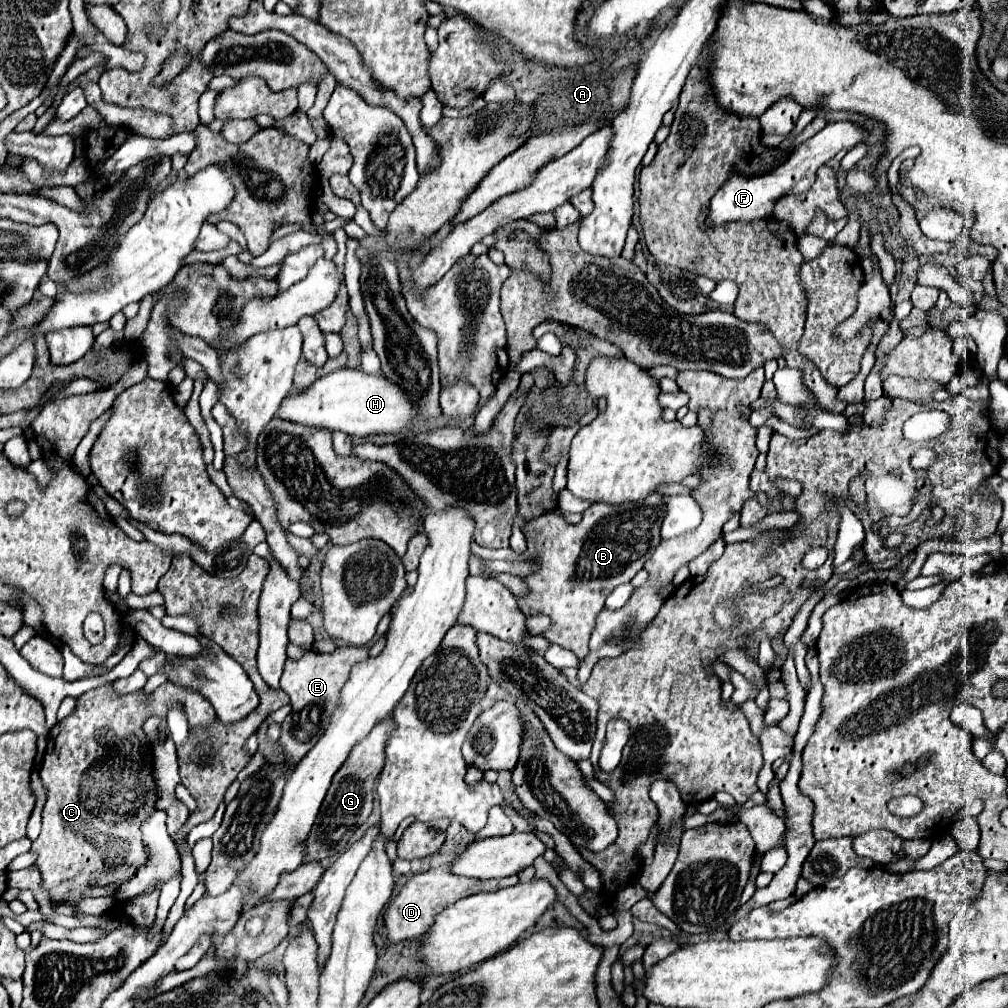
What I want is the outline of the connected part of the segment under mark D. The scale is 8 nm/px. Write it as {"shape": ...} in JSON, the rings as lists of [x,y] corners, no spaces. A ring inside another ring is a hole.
{"shape":[[[445,863],[437,869],[429,869],[425,873],[413,875],[403,889],[399,891],[399,895],[387,905],[385,909],[385,917],[383,917],[383,927],[385,927],[385,935],[391,943],[397,941],[411,941],[411,939],[419,939],[419,935],[425,933],[425,929],[429,929],[433,925],[433,919],[437,913],[441,913],[445,907],[457,903],[459,899],[465,899],[469,895],[475,893],[489,893],[489,891],[497,891],[503,887],[509,887],[515,883],[515,877],[505,877],[505,879],[491,879],[491,881],[481,881],[481,879],[469,879],[469,877],[459,877],[453,875],[449,871],[451,863]]]}

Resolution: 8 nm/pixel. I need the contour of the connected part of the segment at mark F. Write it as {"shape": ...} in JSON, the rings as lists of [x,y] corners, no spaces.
{"shape":[[[839,121],[829,123],[825,129],[821,129],[817,135],[807,139],[803,145],[795,149],[795,153],[785,161],[785,165],[775,167],[771,173],[761,177],[731,177],[711,199],[711,223],[729,223],[729,221],[753,221],[771,217],[775,201],[783,195],[791,193],[803,193],[813,185],[815,171],[825,165],[831,157],[835,157],[841,149],[853,149],[857,143],[865,141],[867,131],[851,121]]]}

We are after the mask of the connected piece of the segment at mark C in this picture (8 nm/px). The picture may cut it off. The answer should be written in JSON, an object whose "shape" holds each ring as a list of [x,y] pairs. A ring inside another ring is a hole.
{"shape":[[[163,683],[155,693],[145,695],[143,691],[135,691],[129,695],[113,693],[111,685],[93,689],[83,693],[77,699],[77,709],[67,719],[59,721],[47,735],[47,749],[41,767],[41,779],[47,787],[47,803],[43,809],[43,829],[33,843],[37,851],[35,865],[43,875],[43,885],[49,891],[53,901],[79,901],[85,887],[101,883],[127,883],[137,869],[145,863],[147,853],[139,839],[139,827],[143,819],[153,813],[157,801],[153,769],[151,769],[151,753],[147,747],[147,737],[141,729],[143,721],[151,715],[165,717],[171,703],[179,701],[185,707],[189,727],[209,727],[215,721],[215,711],[205,697],[191,689],[167,689],[169,683]],[[143,699],[149,699],[149,705],[141,705]]]}

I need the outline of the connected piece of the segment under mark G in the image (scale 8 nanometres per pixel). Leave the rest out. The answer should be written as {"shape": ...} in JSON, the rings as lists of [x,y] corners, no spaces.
{"shape":[[[391,717],[383,719],[377,727],[371,729],[371,733],[353,747],[349,759],[341,765],[341,769],[335,773],[333,777],[333,783],[325,795],[325,801],[319,809],[319,815],[317,815],[317,821],[307,837],[307,863],[311,861],[321,861],[325,857],[331,857],[331,855],[337,855],[337,853],[343,853],[349,845],[349,839],[351,835],[357,831],[357,827],[361,827],[367,817],[371,815],[371,809],[373,809],[373,785],[375,785],[375,779],[377,775],[381,773],[383,769],[383,761],[385,761],[385,741],[389,737],[389,733],[393,731],[393,721]]]}

